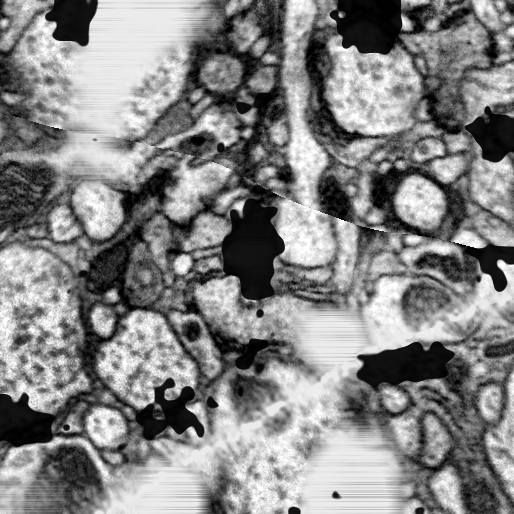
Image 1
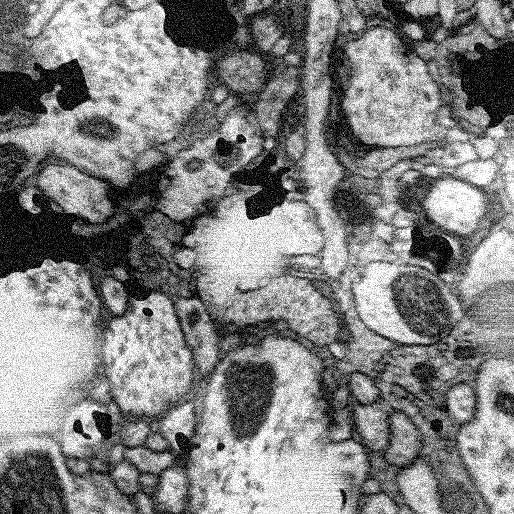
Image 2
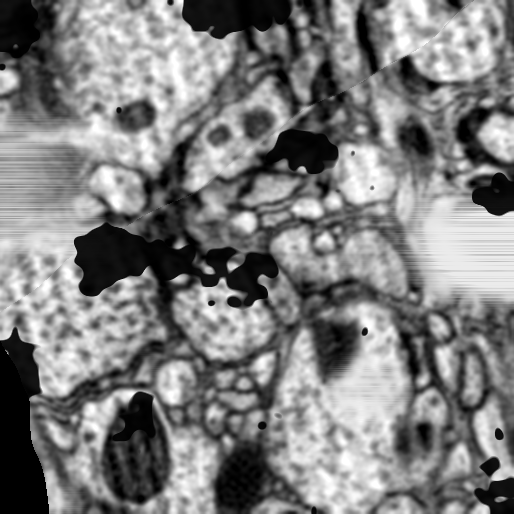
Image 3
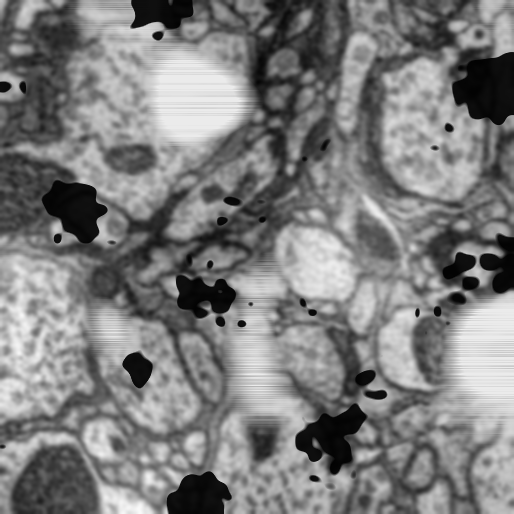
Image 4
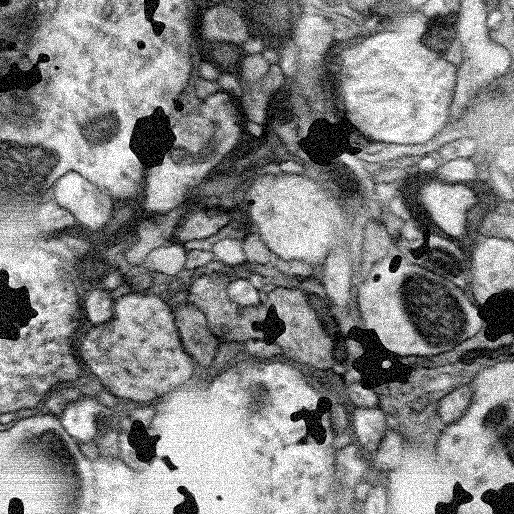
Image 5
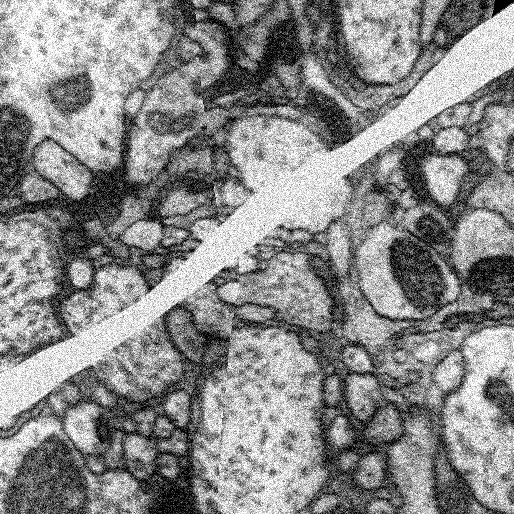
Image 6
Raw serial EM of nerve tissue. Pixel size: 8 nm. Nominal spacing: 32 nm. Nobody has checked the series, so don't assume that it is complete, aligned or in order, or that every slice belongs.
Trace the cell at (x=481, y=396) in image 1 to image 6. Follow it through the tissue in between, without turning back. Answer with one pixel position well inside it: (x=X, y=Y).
(x=447, y=377)

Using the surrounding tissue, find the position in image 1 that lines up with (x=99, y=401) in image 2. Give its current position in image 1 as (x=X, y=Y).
(x=110, y=406)

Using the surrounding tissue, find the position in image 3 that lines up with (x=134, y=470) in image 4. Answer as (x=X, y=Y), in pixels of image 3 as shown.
(x=200, y=406)

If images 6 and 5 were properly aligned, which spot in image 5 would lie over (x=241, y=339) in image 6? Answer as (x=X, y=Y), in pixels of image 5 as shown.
(x=248, y=375)

